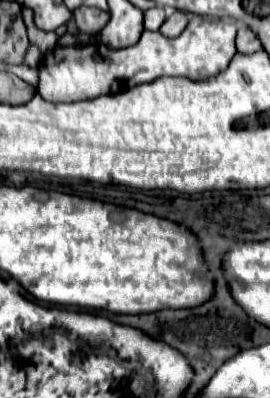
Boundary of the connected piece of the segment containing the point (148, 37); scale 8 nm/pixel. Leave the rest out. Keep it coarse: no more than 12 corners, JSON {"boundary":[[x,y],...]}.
{"boundary":[[191,16],[177,38],[55,46],[37,68],[49,102],[157,80],[205,80],[237,54],[235,22]]}

